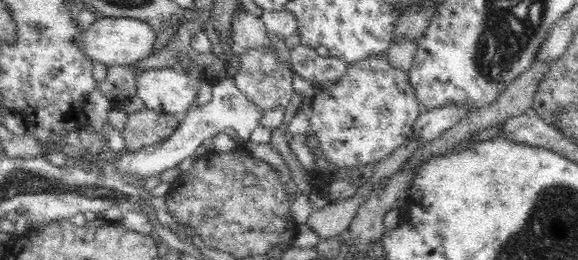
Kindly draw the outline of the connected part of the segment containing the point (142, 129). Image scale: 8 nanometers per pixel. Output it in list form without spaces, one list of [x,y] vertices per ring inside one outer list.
[[[147,107],[131,112],[123,132],[120,132],[124,138],[124,148],[132,153],[159,144],[177,130],[180,121],[180,116],[158,113]]]

